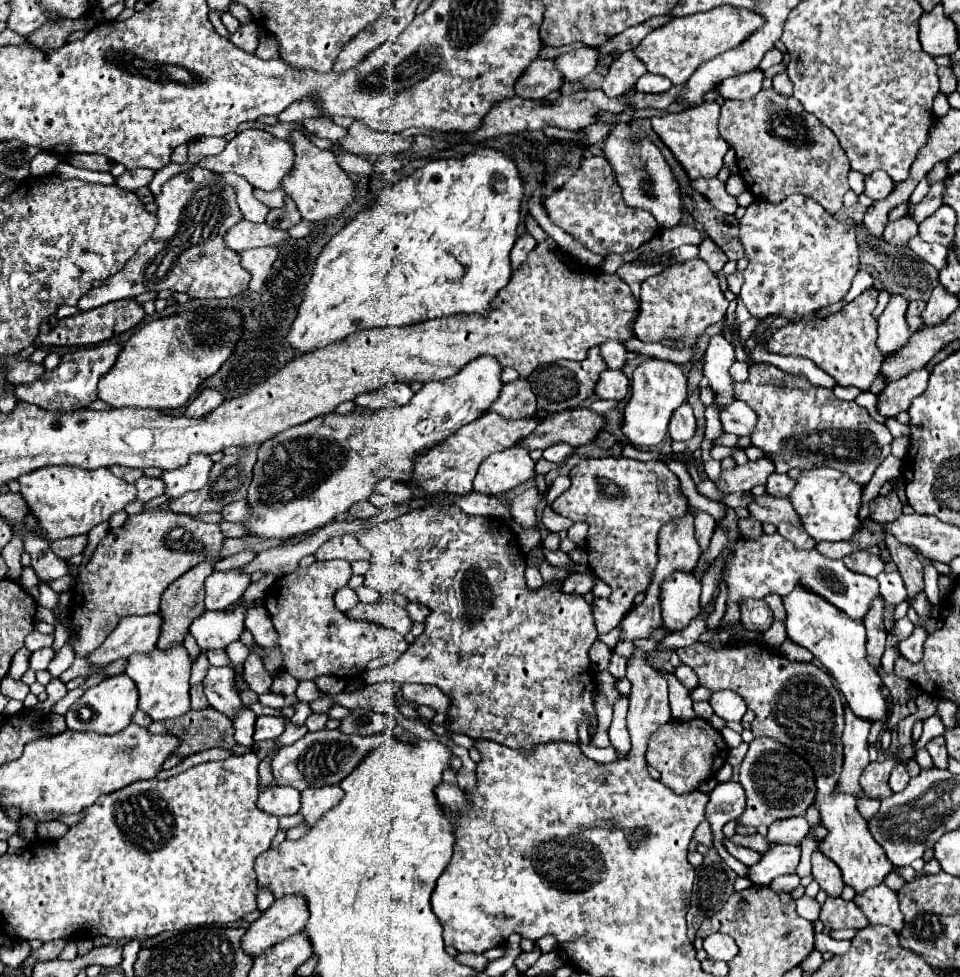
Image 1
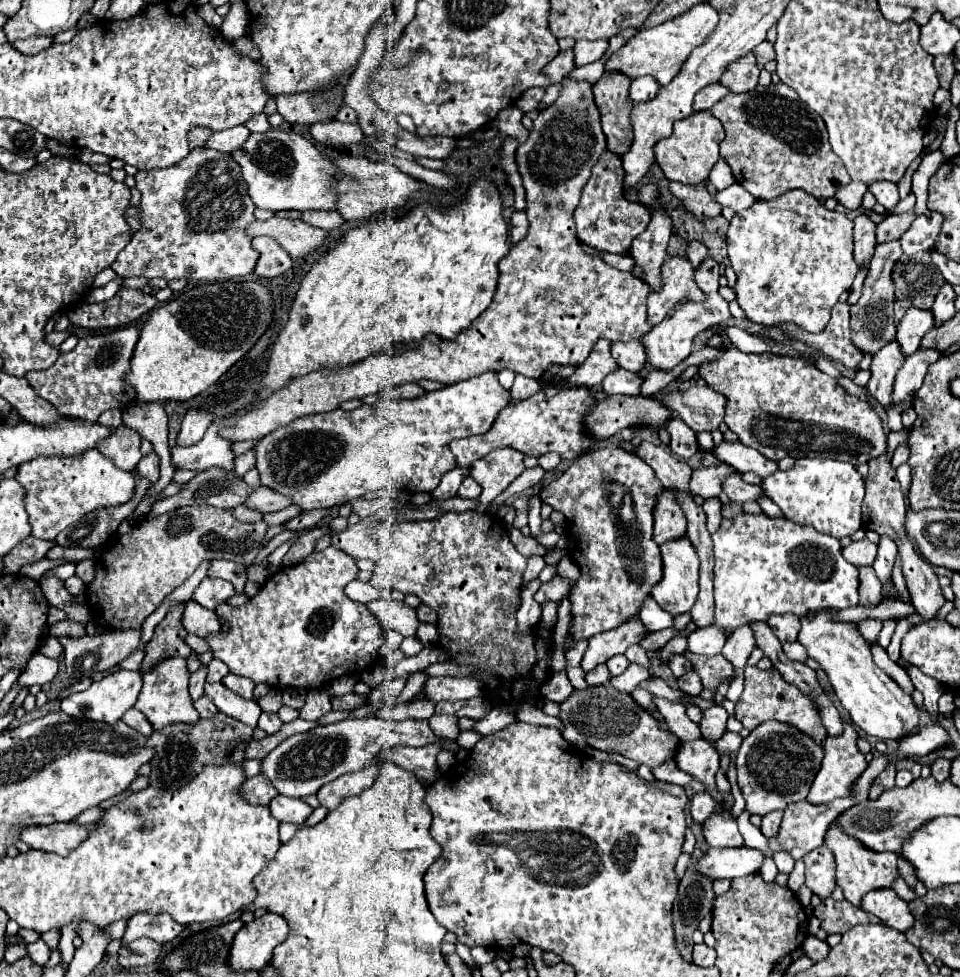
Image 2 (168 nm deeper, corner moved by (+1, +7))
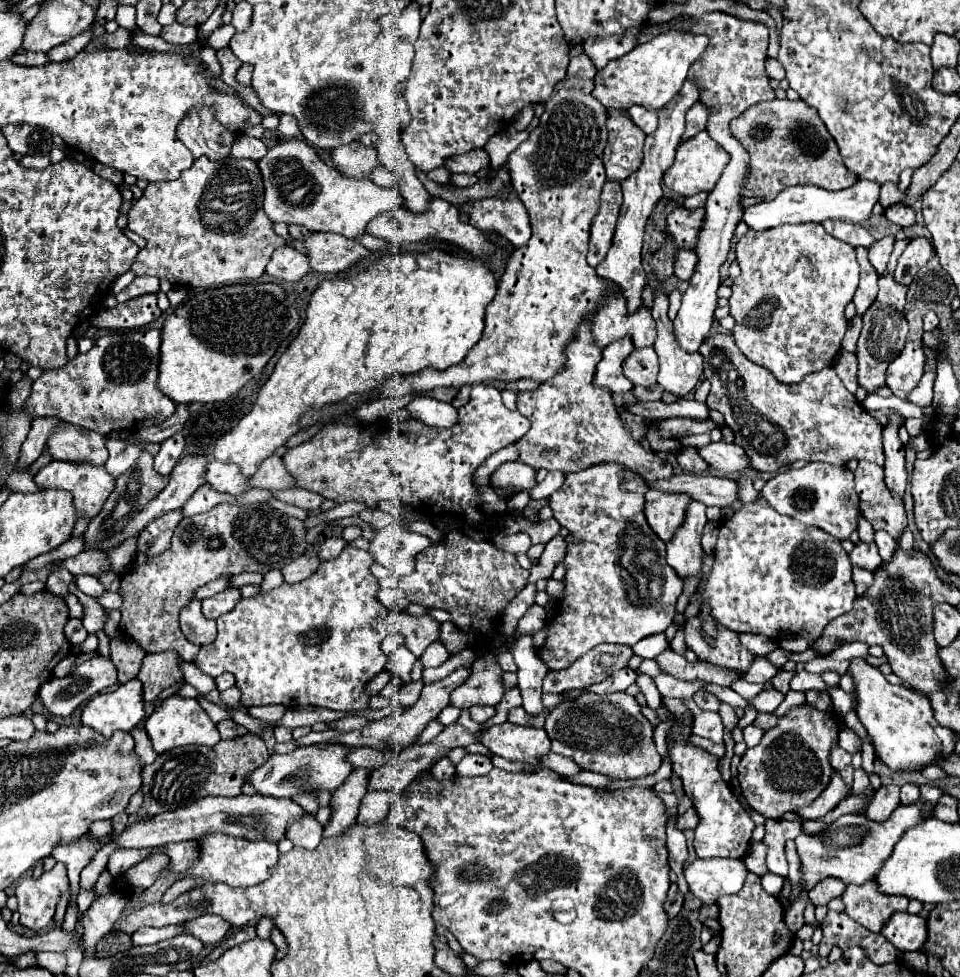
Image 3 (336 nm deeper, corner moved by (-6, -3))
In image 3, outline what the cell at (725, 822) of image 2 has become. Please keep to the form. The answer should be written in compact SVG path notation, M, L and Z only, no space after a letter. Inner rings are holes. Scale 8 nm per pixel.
M667 711L667 719L673 719L675 725L683 727L681 733L677 735L671 735L671 731L667 731L667 739L673 741L669 747L673 771L681 777L683 789L687 797L693 801L693 807L699 815L699 827L695 827L695 839L693 839L697 857L731 857L731 859L743 857L749 849L749 839L751 839L751 831L755 823L751 821L751 817L745 813L745 809L735 799L731 785L721 779L721 773L717 769L719 759L707 753L705 749L689 743L693 717Z

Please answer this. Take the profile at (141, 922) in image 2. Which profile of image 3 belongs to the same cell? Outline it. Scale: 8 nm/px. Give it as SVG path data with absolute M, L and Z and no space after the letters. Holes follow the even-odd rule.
M205 915L205 917L193 919L185 923L185 927L187 927L187 933L193 933L195 937L203 939L207 945L219 943L233 929L233 925L219 915Z

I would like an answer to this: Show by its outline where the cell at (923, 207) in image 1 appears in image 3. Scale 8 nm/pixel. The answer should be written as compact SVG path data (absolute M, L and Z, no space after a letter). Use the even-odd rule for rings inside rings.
M887 235L883 239L879 239L873 249L869 249L869 263L873 265L873 269L883 275L885 267L887 267L887 261L889 261L889 255L893 251L893 243L895 243L895 237Z

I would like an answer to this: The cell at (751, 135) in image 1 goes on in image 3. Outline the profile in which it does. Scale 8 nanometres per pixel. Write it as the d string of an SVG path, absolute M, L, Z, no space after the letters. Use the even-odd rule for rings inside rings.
M801 99L757 103L731 121L731 131L751 155L751 197L763 197L767 201L789 185L817 185L829 191L841 191L857 181L857 175L845 167L837 143L817 111Z

